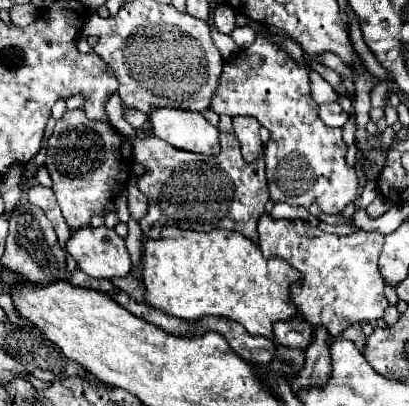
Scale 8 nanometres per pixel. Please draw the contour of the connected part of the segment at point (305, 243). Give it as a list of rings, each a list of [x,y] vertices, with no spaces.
[[[263,215],[259,219],[259,247],[265,257],[281,257],[303,273],[303,283],[291,287],[291,299],[311,325],[321,325],[337,337],[355,323],[383,319],[385,309],[389,307],[383,293],[385,281],[377,269],[383,235],[365,231],[345,237],[327,235],[307,221],[275,221],[269,215]]]

